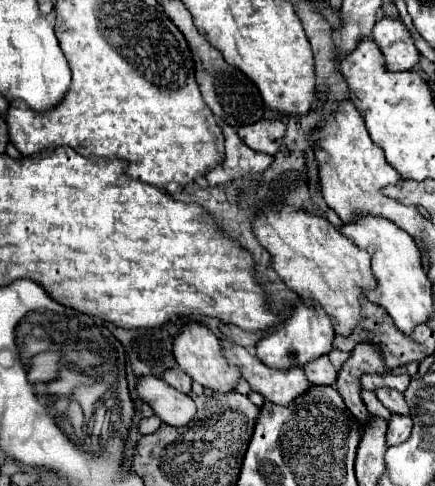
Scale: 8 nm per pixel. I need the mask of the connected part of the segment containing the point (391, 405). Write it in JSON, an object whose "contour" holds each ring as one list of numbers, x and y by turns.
{"contour":[[379,388,377,390,377,398,381,400,381,404,393,412,393,414,401,414,401,416,409,416,409,406,407,402,403,400,405,396,397,390,391,390,391,388]]}

